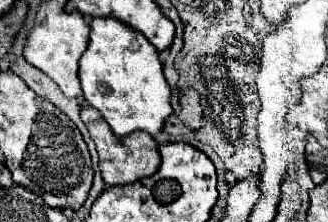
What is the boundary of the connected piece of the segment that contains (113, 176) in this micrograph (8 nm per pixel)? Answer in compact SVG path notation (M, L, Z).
M83 107L81 109L81 121L85 123L85 127L89 129L91 139L95 141L95 147L97 147L97 153L99 153L101 177L103 177L103 181L107 185L127 185L127 183L135 183L135 181L139 181L143 177L153 175L159 169L161 157L159 157L157 143L145 131L135 131L135 133L129 133L125 137L117 137L109 129L109 125L101 119L101 113L97 109L93 109L93 107Z

